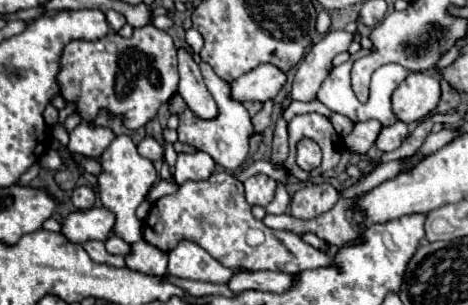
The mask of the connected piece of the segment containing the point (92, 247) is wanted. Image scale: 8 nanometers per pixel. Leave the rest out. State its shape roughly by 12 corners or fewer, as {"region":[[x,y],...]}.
{"region":[[85,241],[83,249],[97,263],[123,267],[123,257],[105,251],[101,241]]}

